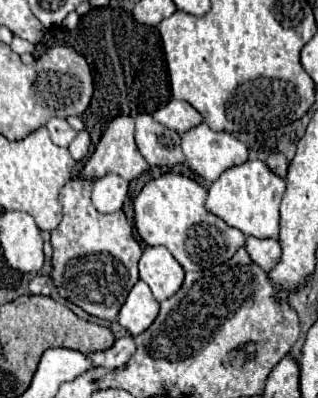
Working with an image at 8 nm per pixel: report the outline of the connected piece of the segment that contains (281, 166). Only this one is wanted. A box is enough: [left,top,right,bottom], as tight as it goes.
[267,153,289,177]

